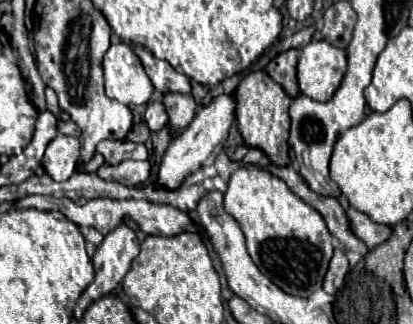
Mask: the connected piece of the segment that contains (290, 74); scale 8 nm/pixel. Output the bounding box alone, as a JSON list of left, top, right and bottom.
[266,50,300,98]

